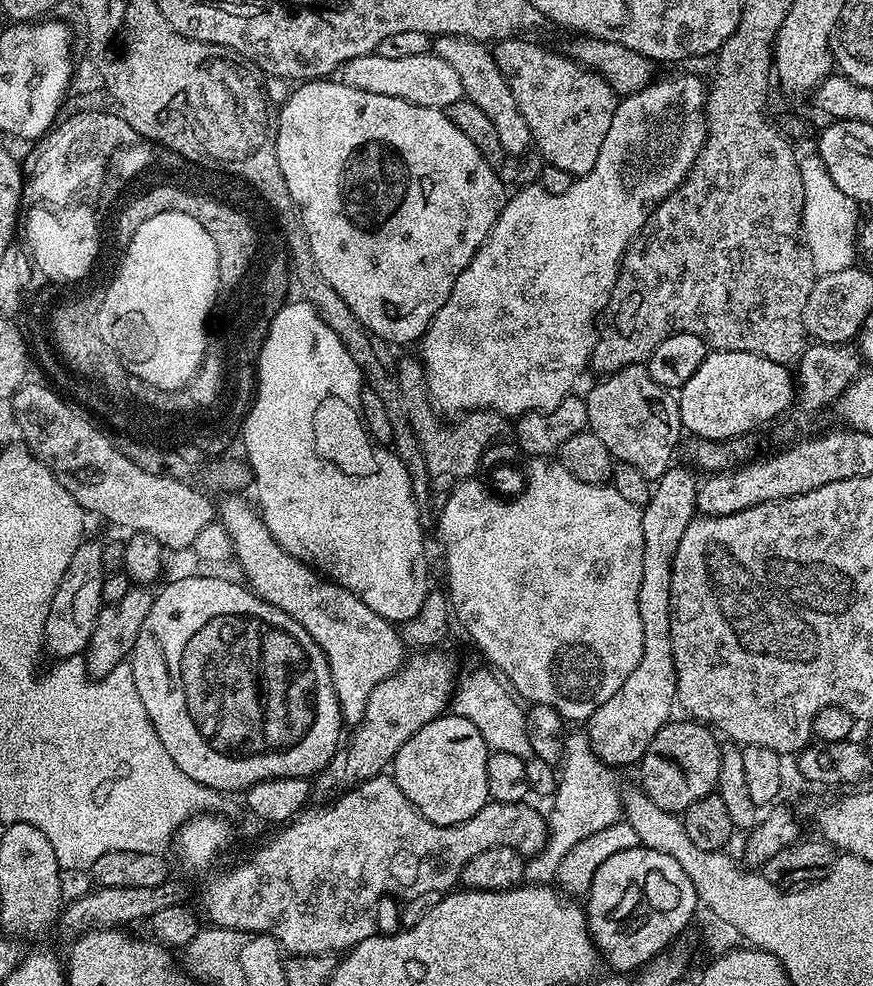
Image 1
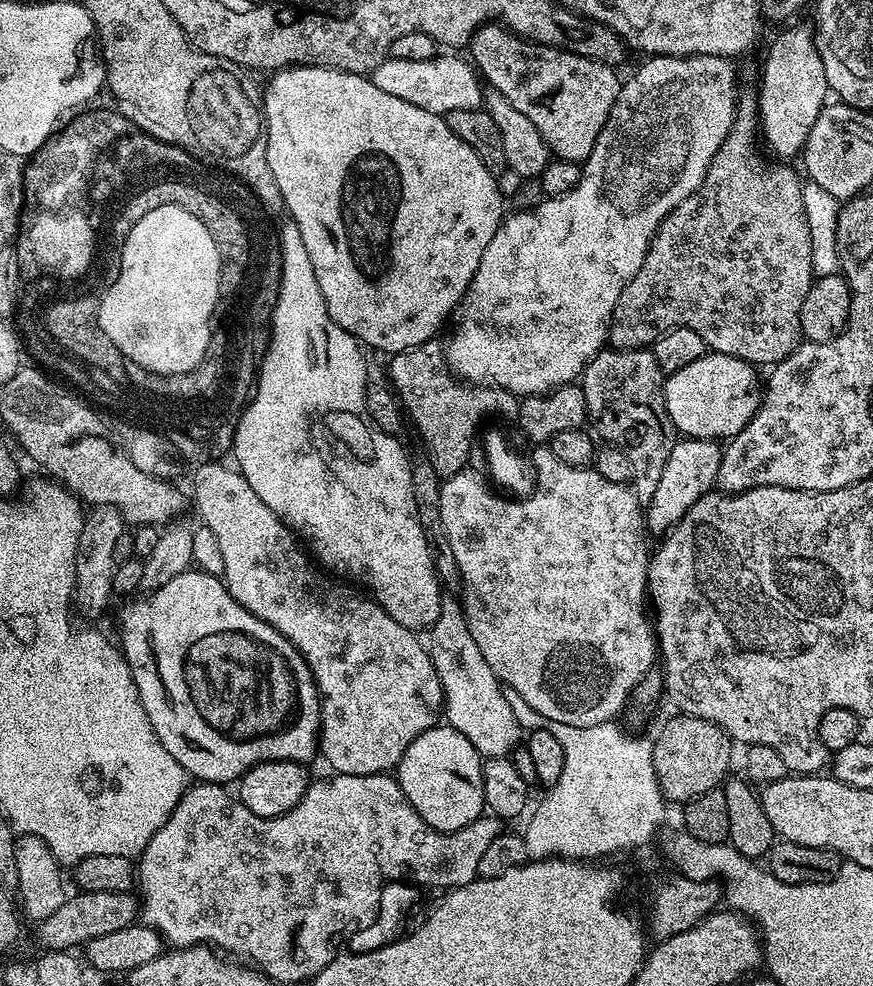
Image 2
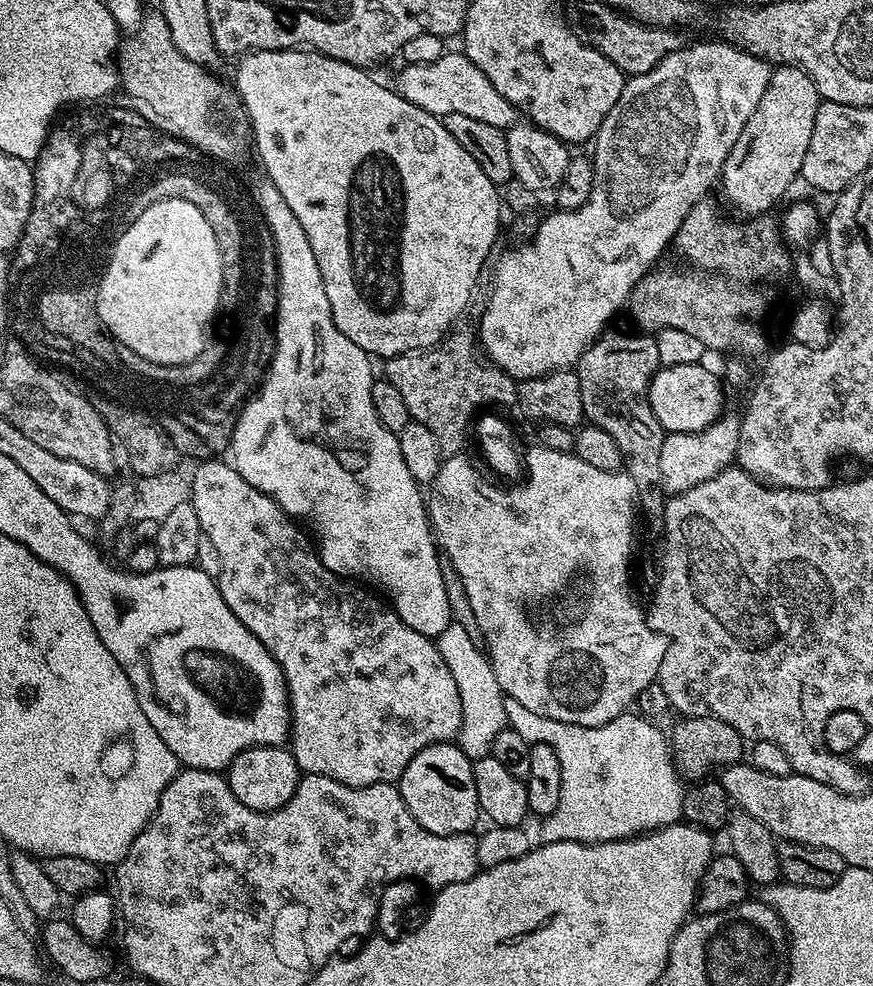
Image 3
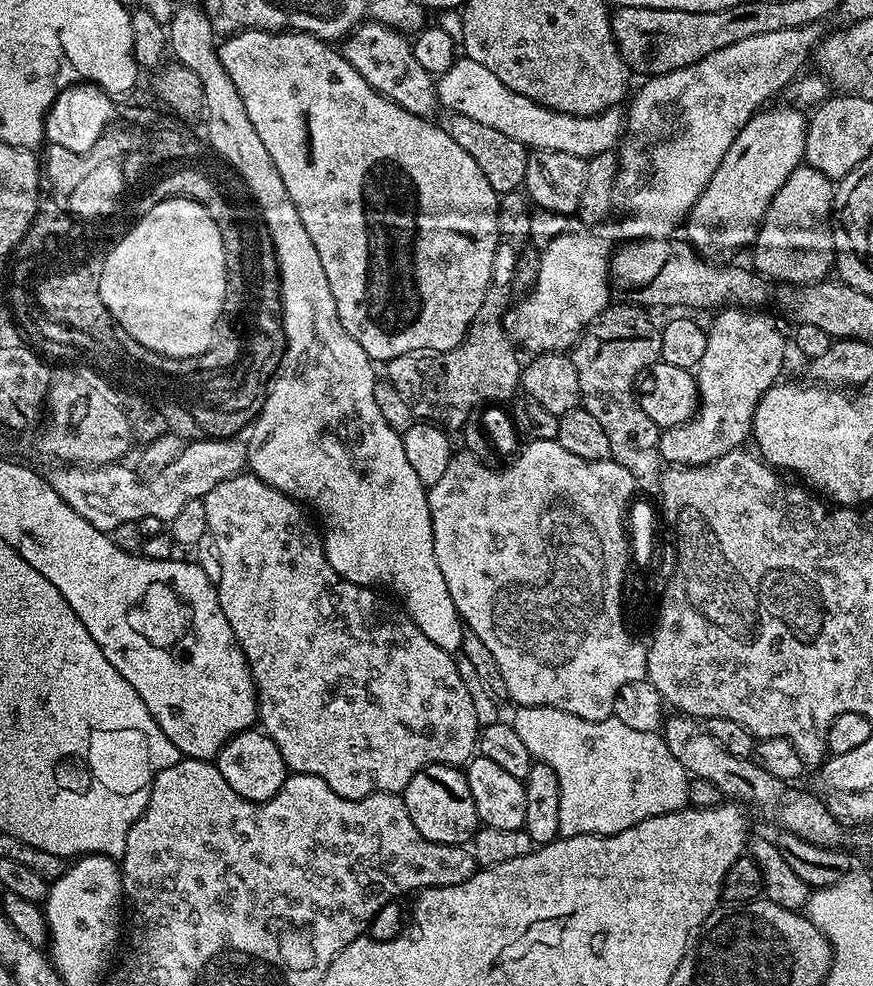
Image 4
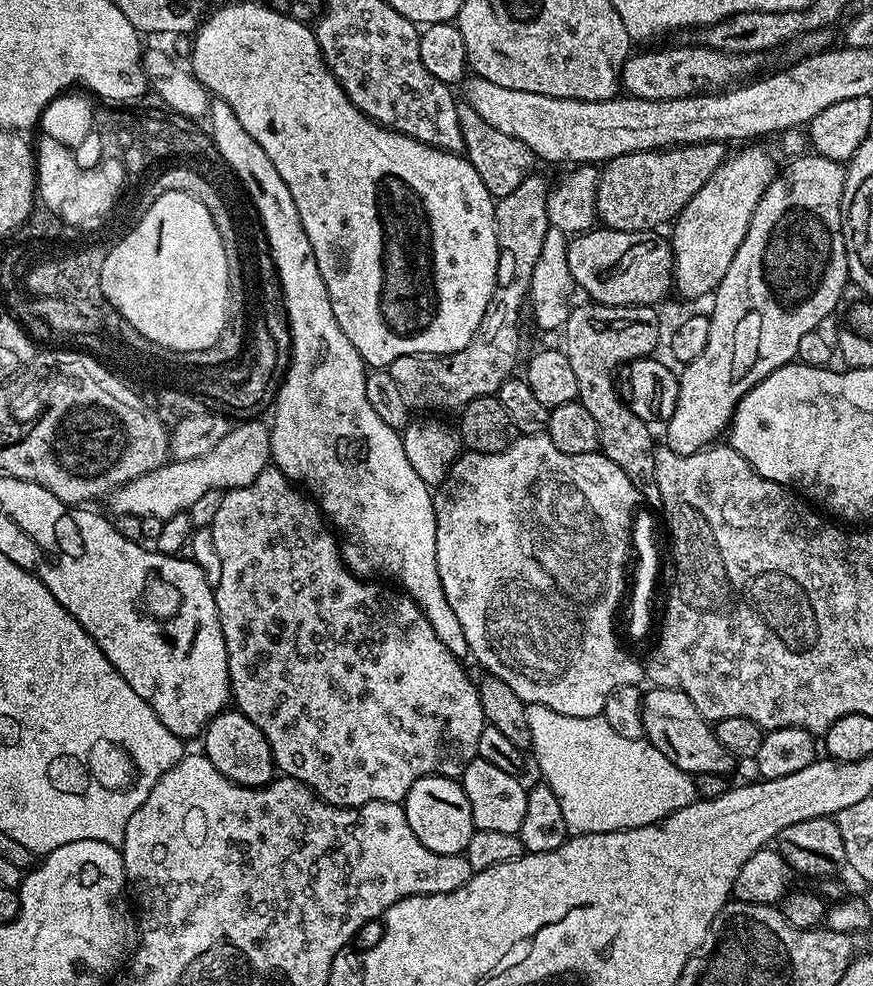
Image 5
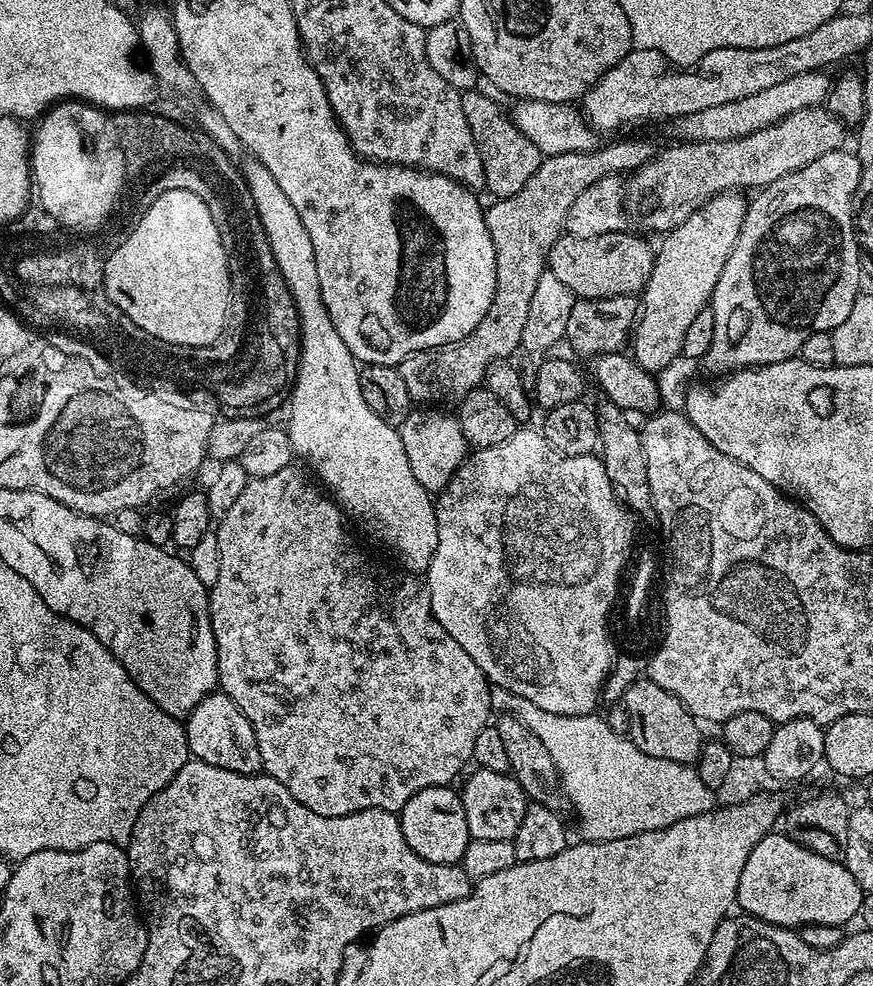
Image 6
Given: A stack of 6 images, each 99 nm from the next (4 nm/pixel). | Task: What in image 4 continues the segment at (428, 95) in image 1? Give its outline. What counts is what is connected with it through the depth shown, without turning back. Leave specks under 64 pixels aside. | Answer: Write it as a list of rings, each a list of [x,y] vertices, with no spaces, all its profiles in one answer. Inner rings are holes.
[[[457,58],[450,70],[443,72],[435,81],[436,98],[441,109],[448,108],[449,113],[466,114],[466,118],[475,118],[485,126],[494,126],[494,130],[502,130],[502,134],[514,138],[514,142],[522,142],[524,147],[537,152],[565,152],[575,156],[597,156],[603,152],[613,151],[619,145],[626,132],[626,120],[619,107],[607,108],[598,116],[570,116],[550,110],[498,82],[495,74],[490,74],[486,66],[467,58]]]

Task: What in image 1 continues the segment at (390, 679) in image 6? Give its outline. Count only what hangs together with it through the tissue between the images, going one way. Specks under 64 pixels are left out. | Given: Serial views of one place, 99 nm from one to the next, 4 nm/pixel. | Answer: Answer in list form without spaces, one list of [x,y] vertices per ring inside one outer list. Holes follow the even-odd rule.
[[[240,494],[225,495],[223,497],[225,500],[218,504],[218,520],[219,523],[226,526],[226,530],[230,534],[234,560],[237,565],[240,563],[240,568],[244,571],[245,578],[243,577],[243,579],[246,581],[247,587],[268,604],[273,604],[278,610],[293,616],[311,634],[314,642],[318,642],[318,646],[328,659],[334,690],[340,703],[341,717],[347,723],[349,720],[349,725],[359,724],[361,718],[364,717],[370,690],[374,690],[374,686],[378,686],[380,682],[390,678],[390,674],[398,671],[406,659],[406,644],[397,625],[393,624],[391,620],[374,614],[374,610],[370,610],[370,606],[366,606],[366,602],[362,602],[362,598],[354,598],[354,594],[350,594],[350,590],[338,586],[317,572],[315,568],[305,564],[303,560],[291,556],[270,534],[259,511],[253,505],[251,508],[242,496]]]

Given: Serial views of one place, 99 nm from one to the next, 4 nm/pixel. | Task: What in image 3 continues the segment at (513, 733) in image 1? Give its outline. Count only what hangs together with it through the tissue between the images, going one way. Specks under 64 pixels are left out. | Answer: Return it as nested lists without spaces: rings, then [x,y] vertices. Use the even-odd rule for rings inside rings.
[[[452,621],[437,638],[437,648],[443,661],[450,669],[450,674],[457,683],[459,696],[462,698],[462,726],[456,742],[469,760],[475,762],[491,755],[494,738],[507,727],[508,715],[505,712],[505,694],[498,686],[491,660],[483,649],[470,638],[460,623]]]

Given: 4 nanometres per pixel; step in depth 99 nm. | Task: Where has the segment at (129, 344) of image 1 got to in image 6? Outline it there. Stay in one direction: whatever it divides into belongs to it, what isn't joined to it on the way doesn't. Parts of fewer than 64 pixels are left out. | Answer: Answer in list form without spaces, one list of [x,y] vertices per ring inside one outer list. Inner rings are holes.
[[[170,190],[157,198],[146,210],[134,231],[110,254],[110,264],[106,266],[105,278],[105,290],[109,298],[113,303],[120,305],[124,312],[128,312],[129,317],[136,320],[138,326],[146,330],[146,334],[160,336],[161,340],[168,343],[203,345],[216,343],[218,337],[223,333],[226,307],[226,261],[222,238],[216,232],[214,219],[208,214],[206,203],[190,190]]]

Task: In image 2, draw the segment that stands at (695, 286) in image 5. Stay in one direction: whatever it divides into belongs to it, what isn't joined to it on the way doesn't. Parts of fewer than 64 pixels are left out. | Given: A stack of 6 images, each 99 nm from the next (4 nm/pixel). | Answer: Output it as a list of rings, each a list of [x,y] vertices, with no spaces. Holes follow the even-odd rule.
[[[790,28],[782,33],[768,48],[758,91],[759,131],[763,143],[765,140],[776,155],[773,157],[799,157],[803,153],[806,138],[829,96],[826,70],[816,49],[813,29]]]

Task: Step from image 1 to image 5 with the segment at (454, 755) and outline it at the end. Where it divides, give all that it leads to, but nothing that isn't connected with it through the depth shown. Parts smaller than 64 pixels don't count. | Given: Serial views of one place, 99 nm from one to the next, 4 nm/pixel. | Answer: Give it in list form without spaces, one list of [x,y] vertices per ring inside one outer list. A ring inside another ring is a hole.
[[[423,776],[410,786],[404,796],[402,807],[406,814],[406,822],[410,822],[410,830],[418,837],[418,842],[426,846],[426,850],[434,850],[434,854],[461,855],[464,847],[470,842],[472,833],[472,815],[470,802],[466,802],[464,787],[459,779],[451,776]]]

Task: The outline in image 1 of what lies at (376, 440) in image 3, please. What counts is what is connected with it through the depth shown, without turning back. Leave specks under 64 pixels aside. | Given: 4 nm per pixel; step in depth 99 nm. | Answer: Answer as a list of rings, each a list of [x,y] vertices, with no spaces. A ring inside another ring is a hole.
[[[303,298],[296,301],[285,302],[278,309],[268,333],[265,336],[264,345],[261,347],[258,363],[258,383],[255,385],[255,395],[251,408],[244,419],[242,429],[242,441],[244,440],[244,452],[246,464],[251,469],[254,477],[254,489],[260,499],[258,511],[264,520],[264,525],[270,530],[270,534],[286,549],[294,558],[303,560],[305,564],[316,569],[327,579],[332,580],[338,586],[350,590],[354,598],[362,598],[374,614],[391,620],[397,626],[403,626],[408,620],[416,618],[422,610],[423,603],[430,591],[428,585],[428,560],[424,557],[424,528],[420,525],[421,509],[414,502],[414,494],[410,486],[410,474],[406,474],[406,466],[398,462],[396,453],[391,447],[381,446],[375,443],[368,434],[360,415],[360,389],[362,377],[354,358],[350,358],[350,350],[342,346],[342,338],[322,322],[322,318],[312,308],[311,304]]]

